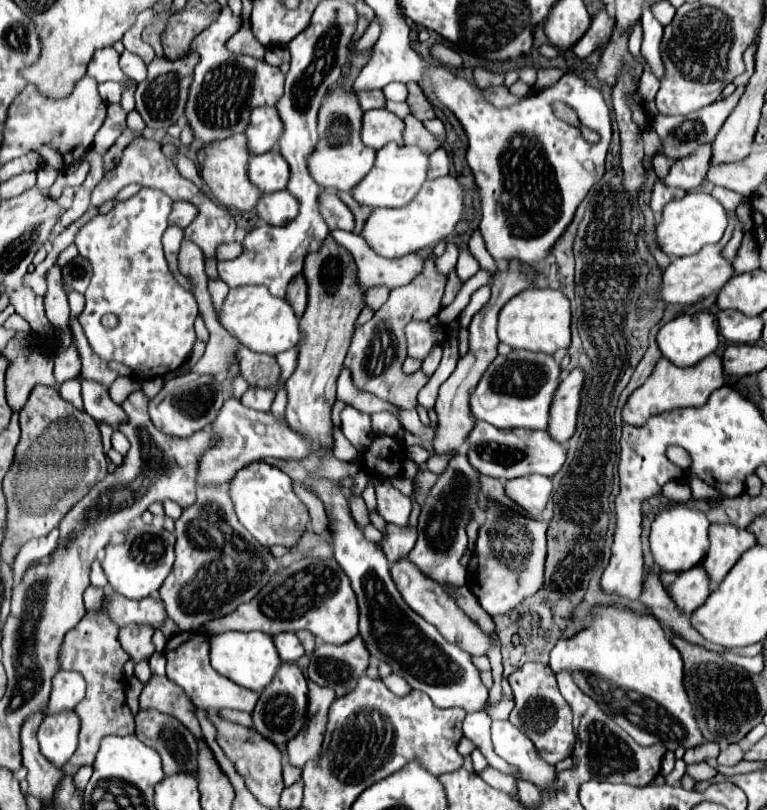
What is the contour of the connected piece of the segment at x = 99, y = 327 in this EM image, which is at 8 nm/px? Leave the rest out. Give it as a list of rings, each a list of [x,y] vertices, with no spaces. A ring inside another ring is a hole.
[[[144,187],[128,201],[118,203],[110,213],[96,215],[76,237],[80,255],[90,261],[94,271],[84,293],[86,307],[78,315],[86,339],[102,361],[124,363],[140,377],[146,377],[146,371],[152,373],[160,365],[176,371],[184,365],[196,341],[196,299],[172,277],[162,253],[160,239],[168,227],[172,205],[174,201],[164,191]],[[106,313],[118,317],[114,329],[102,325]]]

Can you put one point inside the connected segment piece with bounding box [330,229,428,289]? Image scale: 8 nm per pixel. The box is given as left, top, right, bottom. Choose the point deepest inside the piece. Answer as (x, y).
(373, 270)

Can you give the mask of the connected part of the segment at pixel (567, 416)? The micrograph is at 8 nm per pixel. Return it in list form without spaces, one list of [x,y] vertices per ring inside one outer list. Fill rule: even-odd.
[[[576,367],[560,383],[560,387],[556,391],[552,411],[550,411],[548,431],[562,445],[566,445],[576,431],[576,419],[578,419],[578,409],[580,409],[580,399],[582,399],[582,383],[584,381],[586,381],[584,369]]]

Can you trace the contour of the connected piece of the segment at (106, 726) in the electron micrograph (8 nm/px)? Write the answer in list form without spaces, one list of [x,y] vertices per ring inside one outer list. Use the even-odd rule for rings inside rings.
[[[104,609],[98,613],[88,613],[72,631],[66,633],[58,661],[60,669],[78,671],[86,679],[86,695],[74,709],[80,717],[80,743],[76,753],[64,765],[66,773],[76,773],[82,765],[94,763],[100,741],[104,737],[134,733],[134,717],[126,707],[124,695],[124,649],[118,641],[118,627],[106,617]]]

